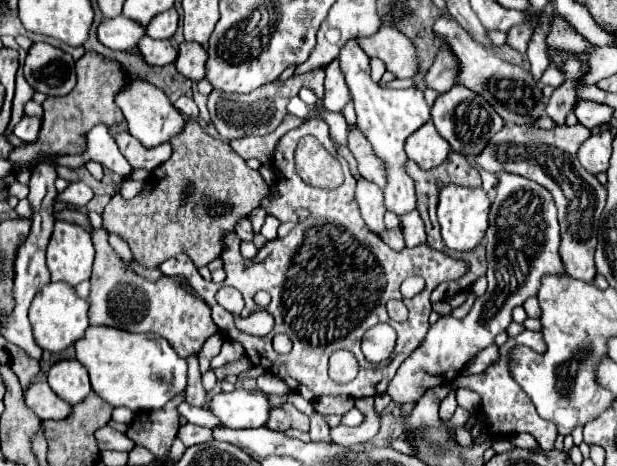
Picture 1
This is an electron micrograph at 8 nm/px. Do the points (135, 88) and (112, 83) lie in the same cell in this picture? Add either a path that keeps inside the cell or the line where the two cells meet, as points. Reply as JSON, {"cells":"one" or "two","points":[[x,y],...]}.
{"cells":"two","points":[[125,68],[126,85],[114,98],[125,120]]}

